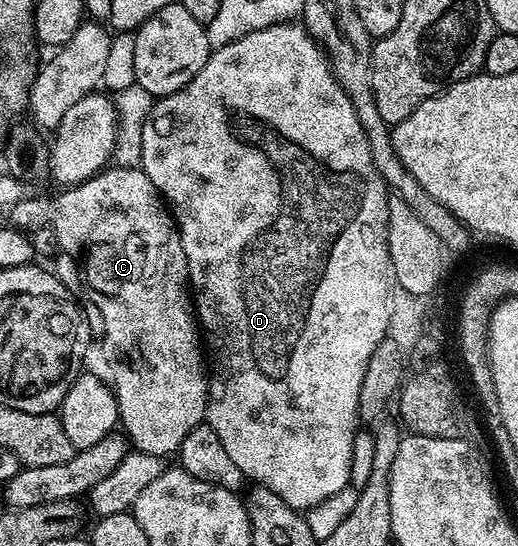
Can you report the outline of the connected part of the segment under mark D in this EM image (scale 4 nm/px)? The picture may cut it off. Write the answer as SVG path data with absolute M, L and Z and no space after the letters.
M296 21L287 23L275 23L266 29L258 29L254 33L246 33L246 37L238 37L238 41L230 41L230 45L222 45L215 48L209 55L206 65L181 91L175 91L172 95L165 95L157 98L152 104L152 111L148 114L148 120L142 129L142 149L140 150L139 166L154 181L154 185L164 197L164 202L168 204L173 219L176 220L176 227L180 231L182 249L186 253L188 262L188 282L190 284L190 294L194 300L194 314L202 328L202 339L206 344L206 355L210 360L210 374L208 375L208 410L206 421L218 433L218 441L222 441L222 446L226 448L226 454L242 469L245 480L253 484L270 489L286 501L294 510L301 513L316 507L322 501L334 497L334 493L345 490L349 486L350 477L350 457L354 453L354 437L358 430L359 415L359 394L362 390L363 377L366 374L367 361L370 355L377 349L379 343L385 338L384 325L388 322L388 314L391 306L396 304L392 295L392 285L396 281L394 265L391 263L391 253L388 248L388 213L387 203L390 188L380 176L374 163L374 157L370 153L370 141L364 132L362 121L354 109L351 97L346 89L342 87L336 78L336 72L332 69L332 64L319 43L313 39L308 28Z

